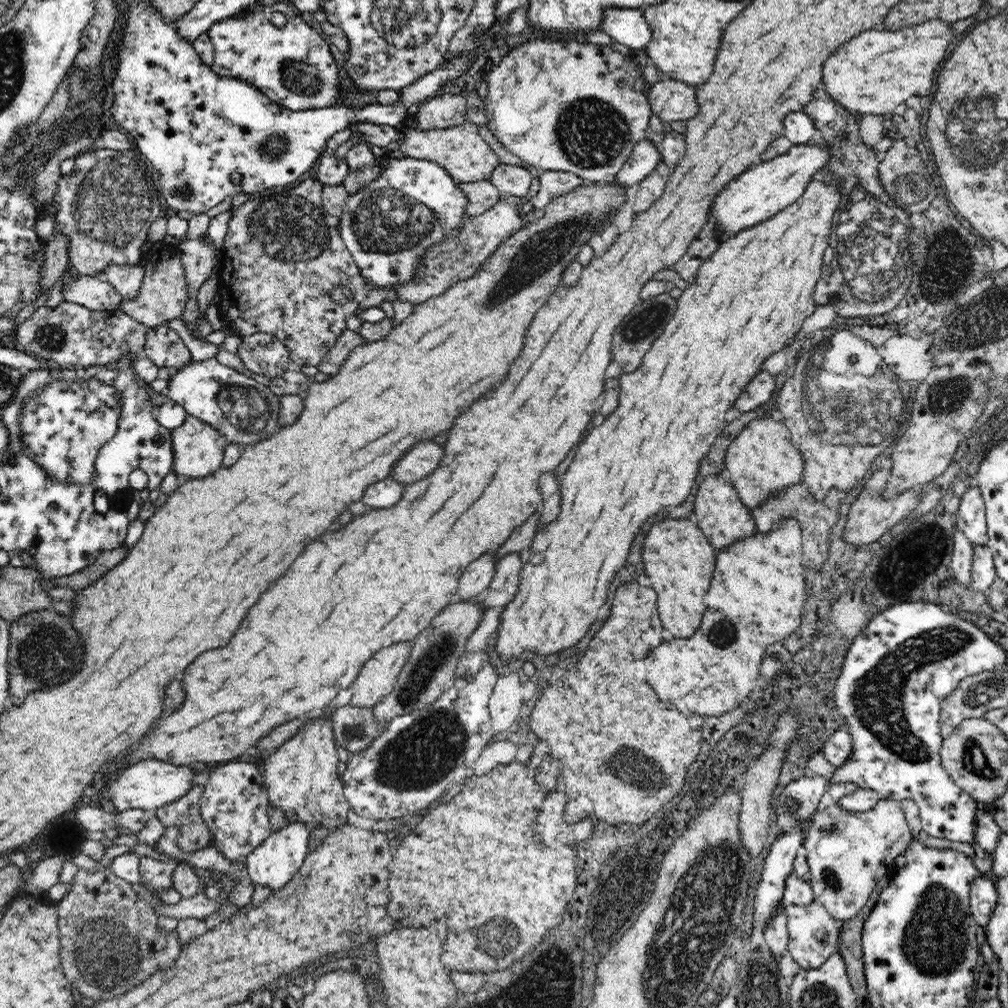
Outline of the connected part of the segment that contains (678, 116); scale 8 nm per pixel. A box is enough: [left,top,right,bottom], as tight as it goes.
[647,78,698,124]

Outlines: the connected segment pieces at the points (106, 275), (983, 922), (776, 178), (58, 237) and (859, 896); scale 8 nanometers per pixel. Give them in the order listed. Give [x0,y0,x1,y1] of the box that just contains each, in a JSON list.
[[101,264,144,300],[969,878,997,927],[708,142,834,243],[39,232,68,294],[803,799,914,920]]

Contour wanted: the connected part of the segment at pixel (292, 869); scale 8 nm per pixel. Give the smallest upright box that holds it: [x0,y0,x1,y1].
[246,823,310,890]

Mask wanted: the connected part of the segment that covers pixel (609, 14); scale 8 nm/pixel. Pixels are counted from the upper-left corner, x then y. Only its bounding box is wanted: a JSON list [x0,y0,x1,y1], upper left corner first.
[602,9,652,50]

